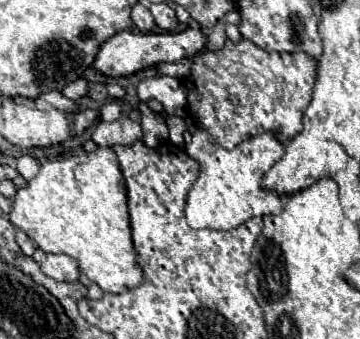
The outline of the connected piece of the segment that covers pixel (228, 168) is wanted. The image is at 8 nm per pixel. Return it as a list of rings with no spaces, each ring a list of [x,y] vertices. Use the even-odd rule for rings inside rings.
[[[186,118],[186,123],[188,131],[193,134],[193,142],[185,146],[185,150],[199,164],[199,176],[187,194],[185,206],[187,224],[193,230],[233,230],[253,216],[279,214],[279,210],[283,210],[283,198],[259,186],[263,174],[283,156],[283,144],[273,134],[259,134],[241,142],[233,150],[225,150],[219,144],[209,142],[208,132],[192,118]]]

